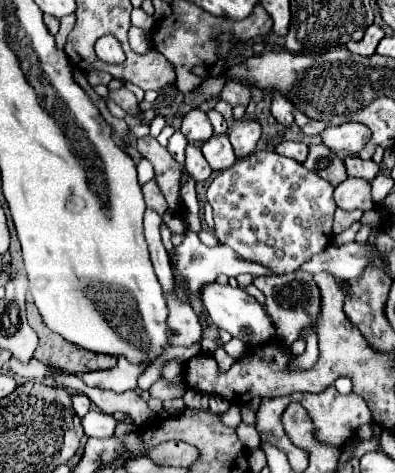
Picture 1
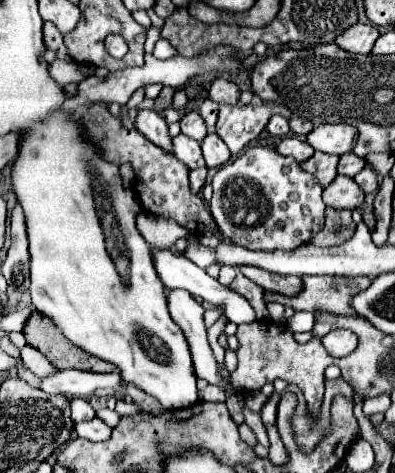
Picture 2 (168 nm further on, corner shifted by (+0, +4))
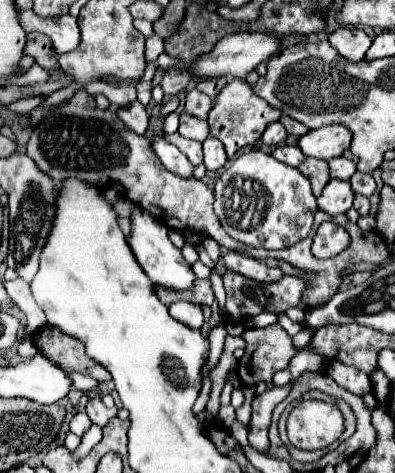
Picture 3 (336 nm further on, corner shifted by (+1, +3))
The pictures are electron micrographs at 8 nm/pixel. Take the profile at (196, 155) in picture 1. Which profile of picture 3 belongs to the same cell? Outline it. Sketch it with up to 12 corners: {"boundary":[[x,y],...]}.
{"boundary":[[164,133],[192,165],[202,163],[202,143],[180,133]]}

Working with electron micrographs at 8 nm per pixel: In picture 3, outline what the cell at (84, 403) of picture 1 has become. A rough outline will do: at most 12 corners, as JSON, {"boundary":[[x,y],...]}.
{"boundary":[[76,413],[70,433],[82,437],[90,429],[90,417]]}

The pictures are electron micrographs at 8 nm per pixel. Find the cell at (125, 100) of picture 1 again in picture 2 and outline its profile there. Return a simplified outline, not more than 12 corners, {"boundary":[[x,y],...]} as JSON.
{"boundary":[[137,110],[135,126],[153,144],[171,150],[167,124],[155,110]]}

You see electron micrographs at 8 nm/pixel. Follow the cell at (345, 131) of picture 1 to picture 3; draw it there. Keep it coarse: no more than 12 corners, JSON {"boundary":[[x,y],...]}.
{"boundary":[[344,125],[302,135],[302,153],[334,159],[350,147]]}

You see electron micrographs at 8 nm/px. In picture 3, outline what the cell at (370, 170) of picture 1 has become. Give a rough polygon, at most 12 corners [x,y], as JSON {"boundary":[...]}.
{"boundary":[[346,157],[330,159],[330,177],[348,181],[356,163]]}

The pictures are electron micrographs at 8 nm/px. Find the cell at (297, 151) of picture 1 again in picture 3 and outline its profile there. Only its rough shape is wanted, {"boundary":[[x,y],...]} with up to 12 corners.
{"boundary":[[280,145],[272,155],[290,167],[306,161],[298,145]]}

